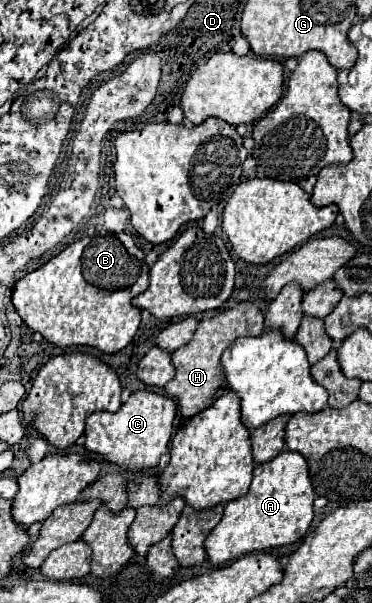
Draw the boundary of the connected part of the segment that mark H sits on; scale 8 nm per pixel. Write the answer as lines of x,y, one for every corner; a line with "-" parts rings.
243,300
235,308
223,310
211,318
201,320
195,336
185,346
177,348
171,358
177,368
175,378
165,384
165,392
175,396
179,400
179,410
183,416
195,416
201,410
205,410
211,402
217,400
217,396
223,396
227,388
227,380
223,380
223,368
221,368
221,354
227,346
231,346
239,336
257,336
265,330
265,320
261,310
249,302

